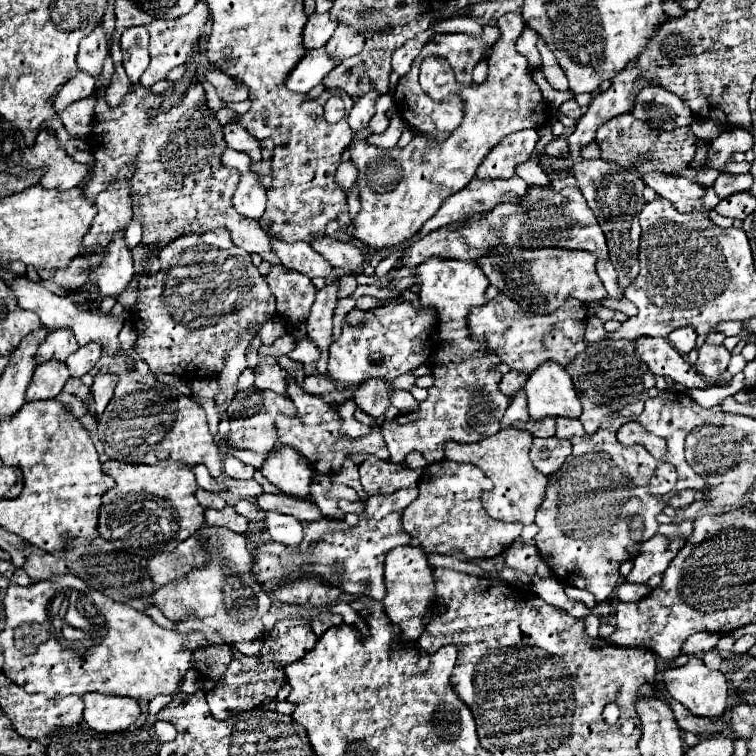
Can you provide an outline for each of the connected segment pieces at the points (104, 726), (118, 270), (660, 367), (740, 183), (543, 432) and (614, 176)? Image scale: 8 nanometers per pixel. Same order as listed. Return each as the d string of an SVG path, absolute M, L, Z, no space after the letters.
M83 695L85 721L97 733L127 731L141 715L135 699L119 699L117 695Z
M125 229L113 235L107 245L107 253L97 267L97 287L103 295L121 295L121 291L133 279L133 261L131 249L125 243Z
M641 337L635 343L641 359L647 361L655 375L671 377L687 389L709 387L709 383L695 371L695 367L681 353L677 353L665 337Z
M745 173L745 175L719 175L717 181L713 183L713 189L719 195L719 199L749 191L749 187L751 187L751 175L749 173Z
M545 419L543 423L525 423L523 429L531 429L535 427L537 433L533 433L535 437L553 437L555 435L555 419Z
M603 159L595 161L577 161L571 167L579 189L583 191L587 205L599 219L599 225L607 237L609 245L609 257L611 263L617 269L617 283L619 291L625 293L625 289L633 283L633 279L639 275L639 237L641 237L641 227L637 221L637 215L641 213L645 201L643 201L643 189L645 183L641 181L639 175L631 171L623 171L621 167L615 167L613 163L607 163Z

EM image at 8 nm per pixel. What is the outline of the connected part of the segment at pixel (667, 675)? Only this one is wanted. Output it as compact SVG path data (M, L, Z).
M691 659L685 667L677 669L667 669L663 673L663 683L673 699L683 703L693 715L697 717L709 717L717 719L727 711L727 679L721 671L711 671L709 667L703 665L701 659Z

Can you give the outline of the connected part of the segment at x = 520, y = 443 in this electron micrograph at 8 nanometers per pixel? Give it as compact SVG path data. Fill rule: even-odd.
M507 427L495 433L493 437L487 437L473 445L447 443L445 459L457 461L457 463L471 463L479 467L493 481L495 485L493 491L483 493L483 507L493 519L531 525L535 521L535 511L545 499L545 489L547 489L547 477L539 473L529 461L531 443L533 443L533 435L529 431Z

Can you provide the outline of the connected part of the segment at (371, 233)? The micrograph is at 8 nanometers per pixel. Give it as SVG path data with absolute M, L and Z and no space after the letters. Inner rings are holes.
M503 15L498 19L497 27L501 31L499 43L495 43L491 55L489 55L489 79L483 85L467 85L463 87L463 95L467 95L467 115L463 123L459 125L459 131L447 139L447 143L431 143L423 137L413 137L413 141L405 149L353 149L353 143L349 145L351 161L357 165L357 185L359 185L359 197L361 197L361 211L351 221L353 223L353 237L359 239L365 247L371 249L387 249L397 247L403 241L411 239L427 219L431 219L441 203L461 191L473 177L481 161L487 157L487 153L507 135L521 131L521 129L533 129L545 123L547 105L541 97L539 87L527 73L527 59L515 49L515 41L521 35L524 28L521 15Z

